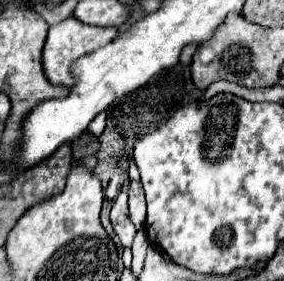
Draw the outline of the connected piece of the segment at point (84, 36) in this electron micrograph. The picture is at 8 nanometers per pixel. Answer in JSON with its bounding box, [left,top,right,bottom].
[44,18,118,86]

